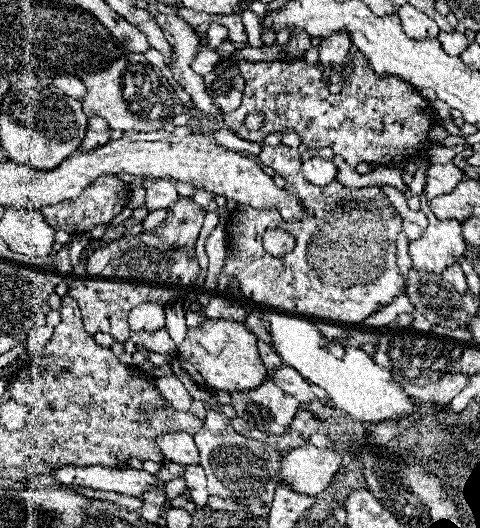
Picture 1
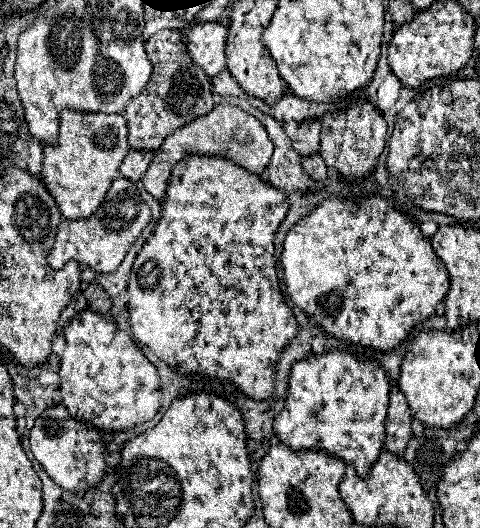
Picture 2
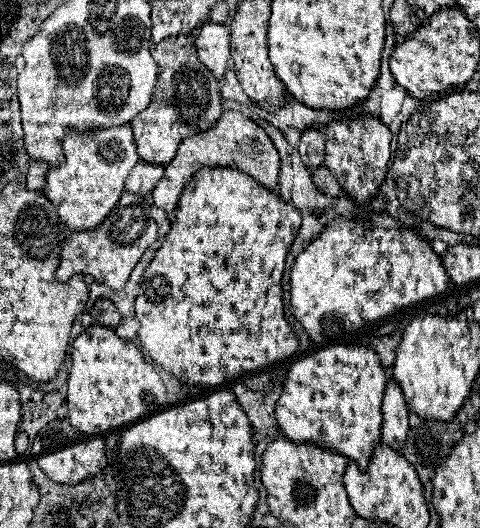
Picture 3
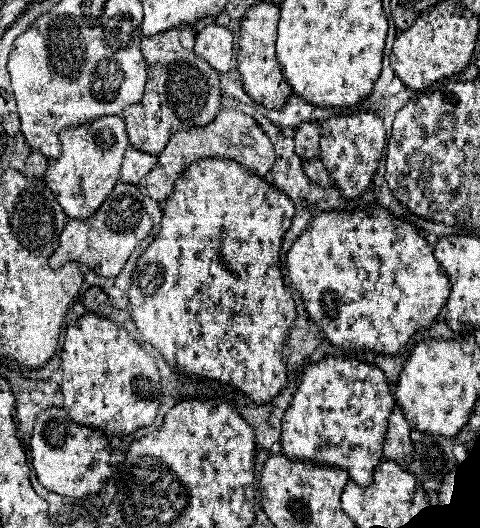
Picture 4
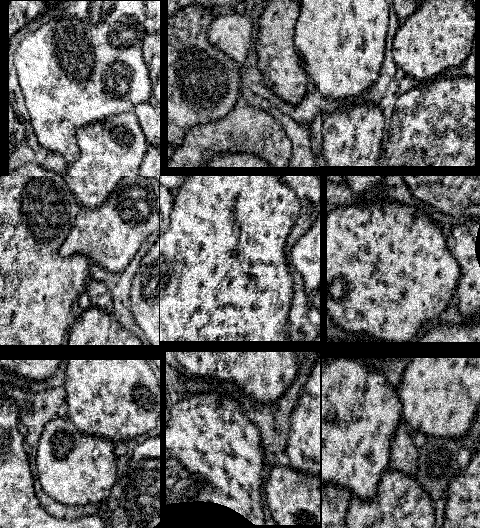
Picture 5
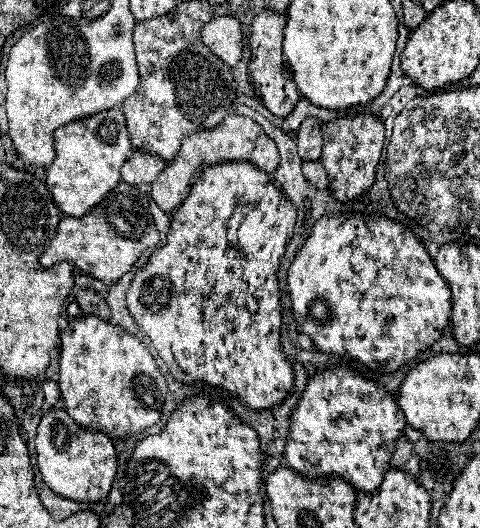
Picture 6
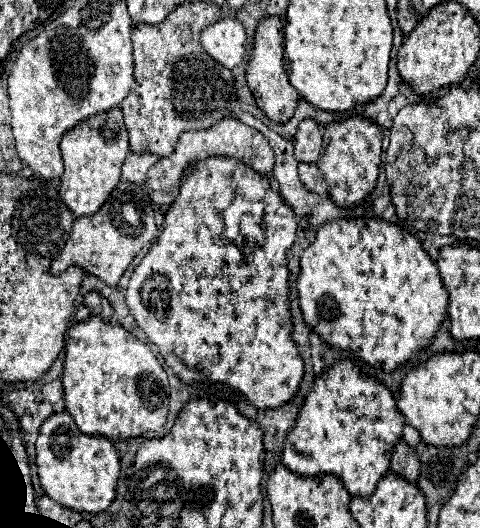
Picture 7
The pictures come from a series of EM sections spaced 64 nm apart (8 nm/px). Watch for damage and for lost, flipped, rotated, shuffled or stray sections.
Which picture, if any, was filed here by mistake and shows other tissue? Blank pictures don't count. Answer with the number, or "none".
1

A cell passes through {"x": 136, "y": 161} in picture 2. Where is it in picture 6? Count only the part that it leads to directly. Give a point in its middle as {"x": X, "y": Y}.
{"x": 140, "y": 172}

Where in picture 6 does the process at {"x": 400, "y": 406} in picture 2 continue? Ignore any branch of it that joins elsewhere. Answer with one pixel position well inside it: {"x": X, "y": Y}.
{"x": 404, "y": 458}

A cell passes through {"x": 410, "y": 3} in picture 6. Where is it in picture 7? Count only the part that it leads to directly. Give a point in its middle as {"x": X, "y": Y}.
{"x": 408, "y": 19}

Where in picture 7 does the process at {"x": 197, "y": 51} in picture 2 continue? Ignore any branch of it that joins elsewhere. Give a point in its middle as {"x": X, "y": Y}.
{"x": 225, "y": 41}

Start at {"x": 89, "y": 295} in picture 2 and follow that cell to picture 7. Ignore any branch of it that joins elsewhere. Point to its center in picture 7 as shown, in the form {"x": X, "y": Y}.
{"x": 99, "y": 305}

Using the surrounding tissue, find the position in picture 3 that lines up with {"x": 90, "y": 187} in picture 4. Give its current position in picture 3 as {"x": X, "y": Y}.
{"x": 94, "y": 200}

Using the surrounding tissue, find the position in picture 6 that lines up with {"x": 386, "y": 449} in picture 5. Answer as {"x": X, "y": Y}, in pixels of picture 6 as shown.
{"x": 386, "y": 446}

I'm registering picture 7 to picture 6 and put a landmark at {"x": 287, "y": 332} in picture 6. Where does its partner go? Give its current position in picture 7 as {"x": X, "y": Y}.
{"x": 296, "y": 327}

